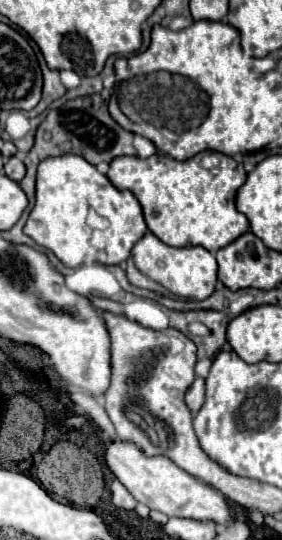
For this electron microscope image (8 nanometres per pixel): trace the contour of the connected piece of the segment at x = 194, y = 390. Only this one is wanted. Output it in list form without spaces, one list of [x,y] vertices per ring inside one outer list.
[[[196,378],[186,392],[186,406],[192,414],[196,414],[202,404],[204,404],[204,380]]]

